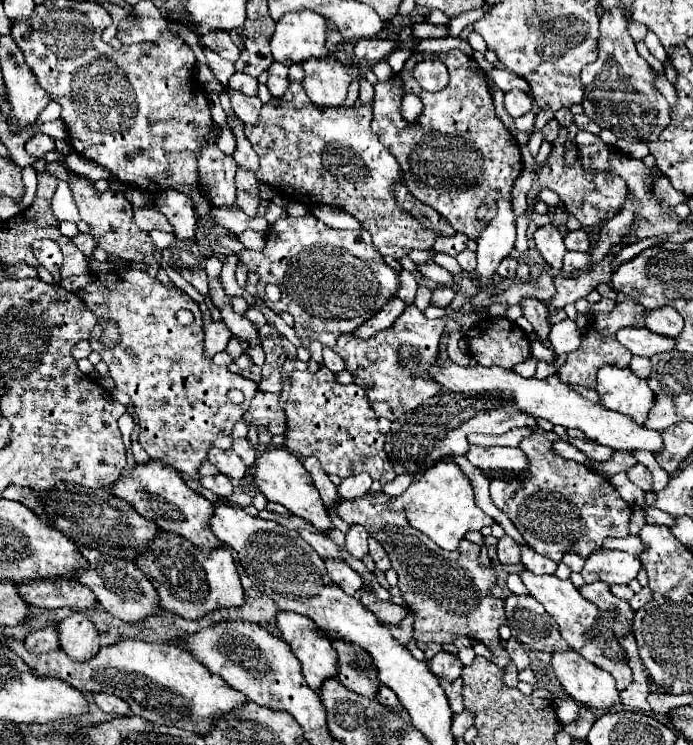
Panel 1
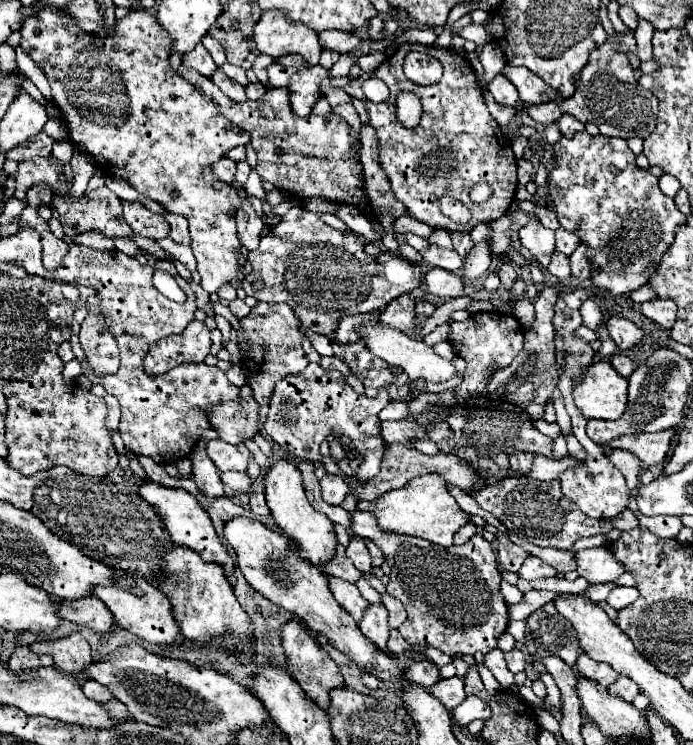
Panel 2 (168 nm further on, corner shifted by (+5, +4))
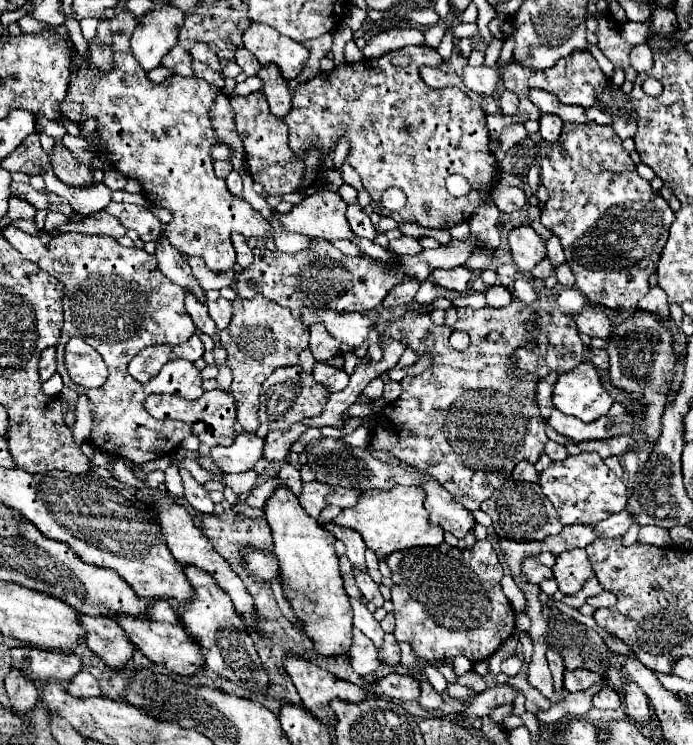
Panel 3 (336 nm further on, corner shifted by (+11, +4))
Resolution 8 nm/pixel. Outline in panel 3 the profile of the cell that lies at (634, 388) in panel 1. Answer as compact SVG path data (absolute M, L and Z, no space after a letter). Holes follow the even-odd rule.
M580 363L574 371L560 375L554 385L552 401L556 409L584 423L604 417L614 403L592 363Z

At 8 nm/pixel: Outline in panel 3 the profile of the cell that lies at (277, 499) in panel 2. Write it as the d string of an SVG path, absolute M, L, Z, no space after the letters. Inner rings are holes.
M280 485L266 501L266 521L274 537L274 553L280 561L280 579L284 595L304 625L304 633L314 641L314 649L322 655L344 655L352 643L352 607L344 593L334 551L336 537L304 513L298 497L290 487Z

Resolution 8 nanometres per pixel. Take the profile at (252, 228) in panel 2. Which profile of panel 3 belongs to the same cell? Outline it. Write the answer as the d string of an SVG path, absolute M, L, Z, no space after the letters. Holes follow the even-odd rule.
M232 233L232 243L234 243L234 249L236 249L238 265L240 265L242 269L246 269L246 267L252 263L252 259L254 259L254 255L252 255L252 249L248 247L246 239L244 239L240 233Z

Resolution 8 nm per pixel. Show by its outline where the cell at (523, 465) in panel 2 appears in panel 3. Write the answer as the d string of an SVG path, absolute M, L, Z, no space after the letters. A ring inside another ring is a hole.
M522 461L522 463L518 463L518 465L514 467L512 477L514 477L514 479L518 479L518 481L538 483L538 471L536 471L536 467L534 467L534 465L530 465L530 463L526 463L526 461Z

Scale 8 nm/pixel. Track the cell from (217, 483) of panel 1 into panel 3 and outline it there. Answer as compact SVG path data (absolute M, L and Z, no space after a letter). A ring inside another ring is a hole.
M180 469L182 475L182 483L184 483L184 497L186 501L200 513L212 513L214 511L214 503L206 491L206 487L202 483L198 483L188 469Z

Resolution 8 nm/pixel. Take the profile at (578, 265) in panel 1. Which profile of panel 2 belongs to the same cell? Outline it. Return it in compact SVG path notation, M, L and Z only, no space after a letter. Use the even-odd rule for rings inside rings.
M552 253L552 259L550 259L550 265L546 267L548 269L548 273L550 275L554 275L554 277L558 277L560 281L564 281L564 279L568 279L570 277L570 261L568 261L568 257L564 257L562 253Z

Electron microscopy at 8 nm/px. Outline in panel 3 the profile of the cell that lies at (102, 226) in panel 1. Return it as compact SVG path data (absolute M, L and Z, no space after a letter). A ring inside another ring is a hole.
M52 211L52 213L48 213L48 217L46 217L44 231L52 231L52 229L56 229L56 227L62 227L62 225L70 223L70 221L74 221L74 215L64 215L64 213Z

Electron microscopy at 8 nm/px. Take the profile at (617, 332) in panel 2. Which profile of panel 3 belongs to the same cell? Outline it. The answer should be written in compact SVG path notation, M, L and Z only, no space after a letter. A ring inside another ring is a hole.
M584 309L582 313L574 315L574 321L578 325L578 331L586 333L590 337L598 337L598 339L608 341L608 337L612 337L612 333L614 333L614 327L612 327L610 319L600 311Z

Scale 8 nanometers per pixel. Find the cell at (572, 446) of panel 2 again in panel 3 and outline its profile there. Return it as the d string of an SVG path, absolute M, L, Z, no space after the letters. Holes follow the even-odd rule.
M548 441L548 447L546 447L544 451L546 451L546 455L548 455L552 461L562 461L562 459L568 457L566 447L560 445L560 443L556 443L556 441Z

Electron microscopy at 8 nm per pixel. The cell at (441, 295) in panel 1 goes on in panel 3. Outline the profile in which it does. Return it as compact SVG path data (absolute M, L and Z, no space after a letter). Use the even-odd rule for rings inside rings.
M454 267L454 269L434 269L434 273L430 275L430 281L438 287L464 293L468 289L470 277L472 273L466 267Z

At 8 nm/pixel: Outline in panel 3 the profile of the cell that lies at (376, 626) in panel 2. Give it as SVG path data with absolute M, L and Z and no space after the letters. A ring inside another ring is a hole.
M354 627L352 631L352 645L348 649L348 657L352 663L352 669L364 677L368 673L374 673L382 661L378 659L378 649L374 647L372 639L368 639L364 633L360 633L360 629ZM378 661L378 663L376 663Z

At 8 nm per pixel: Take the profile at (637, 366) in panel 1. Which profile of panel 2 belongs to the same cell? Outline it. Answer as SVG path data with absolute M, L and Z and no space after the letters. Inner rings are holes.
M614 355L614 357L610 359L610 365L612 365L614 371L618 371L618 375L622 375L622 377L630 377L630 373L636 369L636 363L634 363L630 357L626 357L626 355Z

